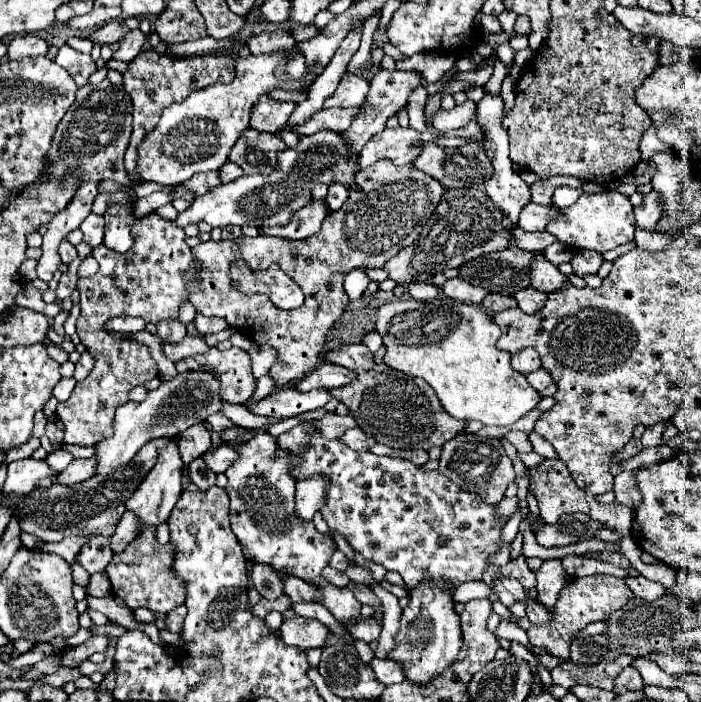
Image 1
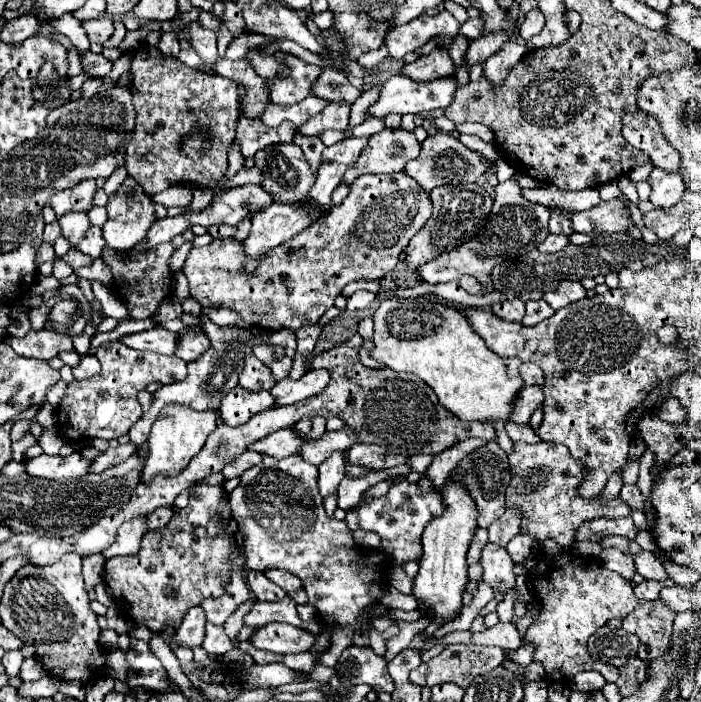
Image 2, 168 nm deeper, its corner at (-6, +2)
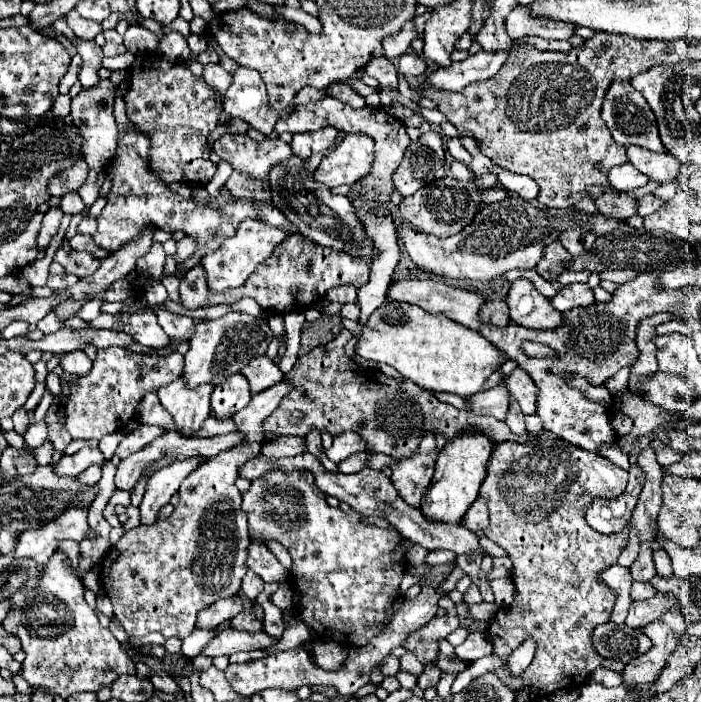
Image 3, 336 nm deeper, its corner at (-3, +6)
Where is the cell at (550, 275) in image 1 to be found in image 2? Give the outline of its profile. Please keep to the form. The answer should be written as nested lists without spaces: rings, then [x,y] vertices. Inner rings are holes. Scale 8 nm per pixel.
[[[562,280],[554,292],[544,294],[542,298],[544,298],[554,310],[558,310],[558,308],[562,308],[562,306],[566,306],[566,304],[570,304],[570,302],[582,300],[584,296],[586,296],[586,290],[584,290],[584,286],[582,286],[580,282]]]

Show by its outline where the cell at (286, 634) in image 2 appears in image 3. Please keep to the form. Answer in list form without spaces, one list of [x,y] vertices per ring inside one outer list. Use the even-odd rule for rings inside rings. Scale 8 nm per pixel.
[[[223,628],[217,632],[217,636],[205,644],[201,650],[203,656],[215,658],[215,656],[231,656],[235,652],[251,652],[251,650],[263,650],[277,644],[275,638],[271,638],[267,632],[235,632],[231,628]]]

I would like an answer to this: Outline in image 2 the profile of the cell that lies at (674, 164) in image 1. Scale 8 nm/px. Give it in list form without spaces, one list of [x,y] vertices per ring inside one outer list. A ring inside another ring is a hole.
[[[644,112],[638,114],[628,114],[624,116],[624,138],[638,150],[646,152],[654,166],[666,170],[666,172],[676,172],[680,168],[680,158],[678,152],[666,142],[662,136],[662,130],[658,128],[658,122]]]

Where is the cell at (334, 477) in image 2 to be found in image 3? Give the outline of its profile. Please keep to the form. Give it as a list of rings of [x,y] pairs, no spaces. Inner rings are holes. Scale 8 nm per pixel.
[[[343,432],[343,436],[333,438],[333,446],[325,454],[329,460],[341,462],[355,452],[365,452],[365,450],[367,450],[367,444],[357,432]]]

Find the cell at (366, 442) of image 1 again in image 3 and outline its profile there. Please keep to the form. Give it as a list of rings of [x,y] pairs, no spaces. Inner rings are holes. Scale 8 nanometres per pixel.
[[[279,436],[277,440],[265,442],[261,448],[261,454],[267,458],[293,458],[303,452],[305,452],[305,438],[299,440],[299,436]]]

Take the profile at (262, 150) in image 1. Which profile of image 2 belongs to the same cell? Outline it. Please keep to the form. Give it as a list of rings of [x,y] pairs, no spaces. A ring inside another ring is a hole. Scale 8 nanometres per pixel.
[[[272,144],[254,154],[254,162],[262,172],[262,186],[278,196],[280,204],[306,204],[306,192],[314,184],[314,174],[296,144]]]

